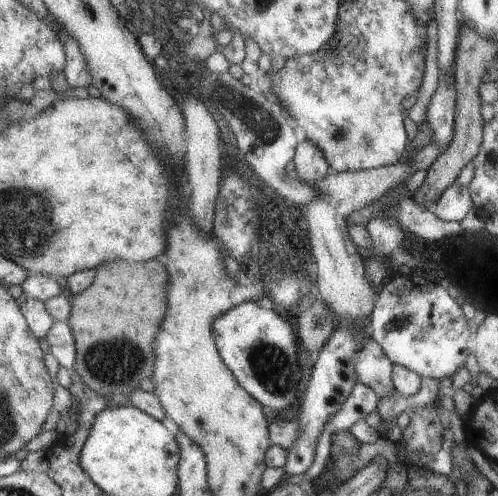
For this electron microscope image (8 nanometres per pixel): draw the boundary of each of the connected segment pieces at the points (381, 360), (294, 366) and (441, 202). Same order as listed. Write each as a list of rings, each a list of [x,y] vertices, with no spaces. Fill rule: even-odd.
[[[367,339],[353,355],[359,383],[370,386],[382,399],[396,392],[392,377],[396,365],[375,339]]]
[[[257,300],[243,301],[217,318],[213,333],[226,365],[251,396],[272,410],[298,406],[297,390],[302,376],[297,354],[299,336],[285,318],[261,307]]]
[[[451,185],[436,202],[434,213],[445,222],[461,222],[473,208],[472,192],[468,186]]]

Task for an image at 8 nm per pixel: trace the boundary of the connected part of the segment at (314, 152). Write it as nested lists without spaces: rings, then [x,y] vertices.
[[[304,139],[297,145],[296,155],[293,158],[298,176],[309,185],[318,186],[319,182],[333,172],[330,162],[318,147],[318,143],[309,139]]]

